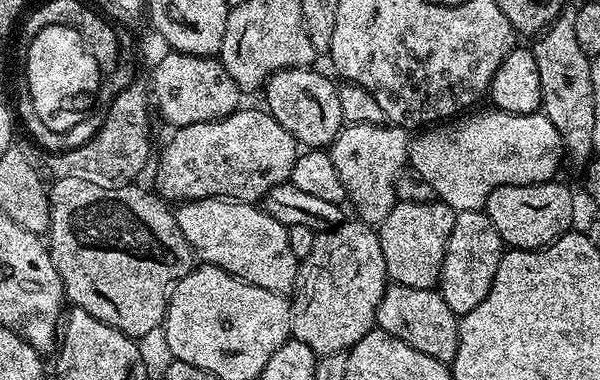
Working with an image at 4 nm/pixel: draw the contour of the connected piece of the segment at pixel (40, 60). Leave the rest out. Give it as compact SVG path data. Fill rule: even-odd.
M54 25L42 29L34 39L26 42L25 48L27 48L25 91L33 99L33 111L37 111L41 123L45 123L45 127L53 127L53 131L65 131L69 127L81 123L84 117L92 112L91 104L94 103L95 96L99 93L99 80L101 80L99 64L97 59L93 59L85 39L81 39L81 35L77 35L77 31L73 31L69 27Z

